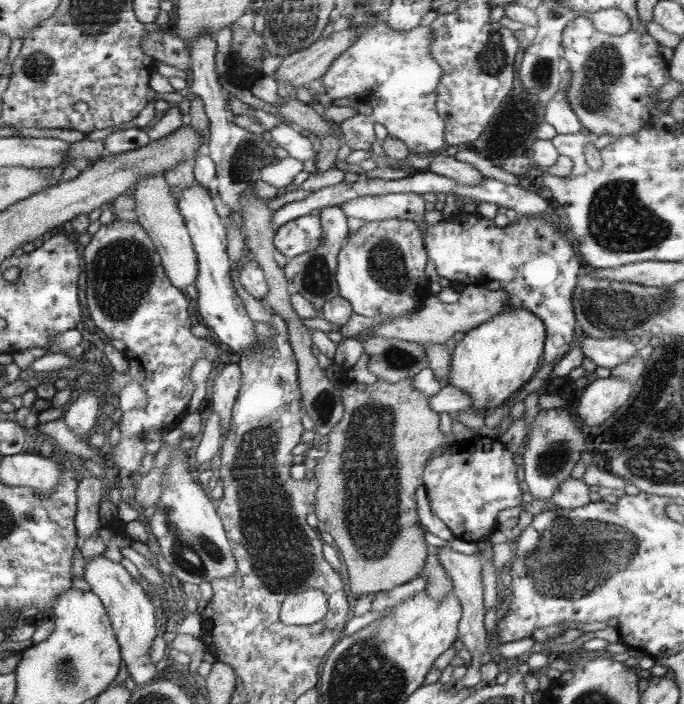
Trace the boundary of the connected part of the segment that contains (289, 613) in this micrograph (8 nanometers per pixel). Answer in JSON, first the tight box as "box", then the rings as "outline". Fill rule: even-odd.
{"box":[280,588,328,626],"outline":[[[308,588],[285,599],[280,618],[286,625],[309,626],[320,622],[326,613],[328,613],[326,594],[320,589]]]}

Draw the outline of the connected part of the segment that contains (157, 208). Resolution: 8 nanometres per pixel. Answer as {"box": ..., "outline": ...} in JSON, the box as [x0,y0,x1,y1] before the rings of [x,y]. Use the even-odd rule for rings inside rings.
{"box":[130,174,198,288],"outline":[[[162,174],[144,175],[138,179],[134,191],[130,192],[136,200],[136,216],[139,223],[152,238],[157,252],[161,256],[169,280],[177,288],[186,288],[194,285],[198,277],[198,260],[191,242],[190,234],[185,226],[183,217],[177,206],[177,197],[170,189],[167,180]]]}

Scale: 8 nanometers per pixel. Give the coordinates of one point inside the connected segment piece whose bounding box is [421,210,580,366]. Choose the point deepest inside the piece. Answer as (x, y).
(537, 268)

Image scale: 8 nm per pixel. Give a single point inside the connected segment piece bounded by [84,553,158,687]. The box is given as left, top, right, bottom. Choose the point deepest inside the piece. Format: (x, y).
(131, 612)

